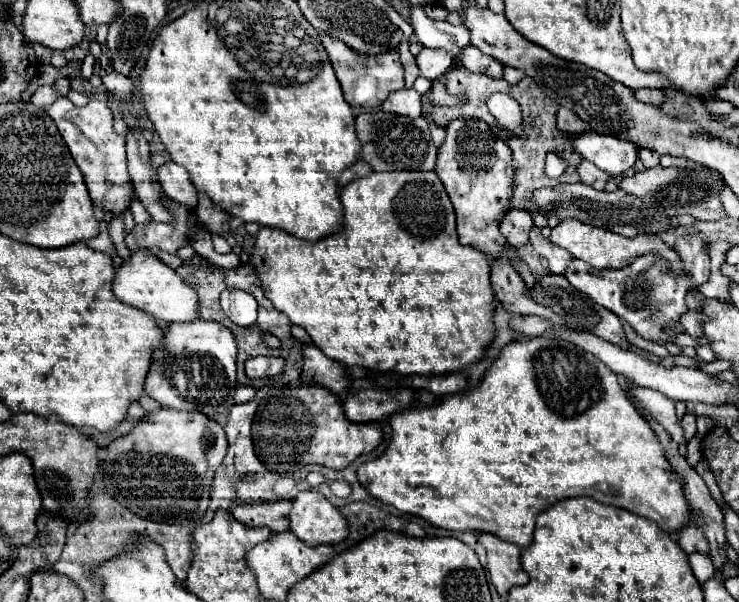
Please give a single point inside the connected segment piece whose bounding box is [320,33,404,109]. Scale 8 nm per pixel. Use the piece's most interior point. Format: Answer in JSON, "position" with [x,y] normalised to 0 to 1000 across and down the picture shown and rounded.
{"position":[495,135]}

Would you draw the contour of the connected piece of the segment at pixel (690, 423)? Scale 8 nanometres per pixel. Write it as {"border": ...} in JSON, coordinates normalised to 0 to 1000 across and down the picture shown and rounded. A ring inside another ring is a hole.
{"border":[[[928,686],[923,693],[923,709],[926,709],[926,719],[928,719],[928,733],[934,733],[942,719],[942,689],[939,686]]]}

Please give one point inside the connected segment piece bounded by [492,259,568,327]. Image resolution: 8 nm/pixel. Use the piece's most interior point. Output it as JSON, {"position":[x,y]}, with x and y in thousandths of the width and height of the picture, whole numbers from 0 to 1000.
{"position":[690,482]}

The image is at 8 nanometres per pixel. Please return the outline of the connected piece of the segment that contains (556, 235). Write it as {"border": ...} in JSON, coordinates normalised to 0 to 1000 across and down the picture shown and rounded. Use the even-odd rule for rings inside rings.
{"border":[[[763,364],[763,367],[758,367],[758,370],[747,380],[747,387],[744,387],[742,397],[744,397],[750,407],[755,407],[755,410],[769,414],[774,427],[788,430],[788,434],[798,437],[798,440],[806,444],[806,447],[823,447],[823,444],[839,447],[839,444],[853,440],[863,424],[871,424],[871,420],[890,420],[896,430],[907,434],[915,447],[920,447],[920,440],[917,440],[917,437],[920,437],[920,427],[915,427],[915,417],[912,417],[909,410],[899,407],[899,404],[893,400],[893,394],[888,394],[888,390],[842,394],[842,390],[834,390],[834,387],[828,387],[828,384],[823,384],[823,380],[812,380],[812,377],[788,370],[788,367],[782,367],[782,364]]]}

